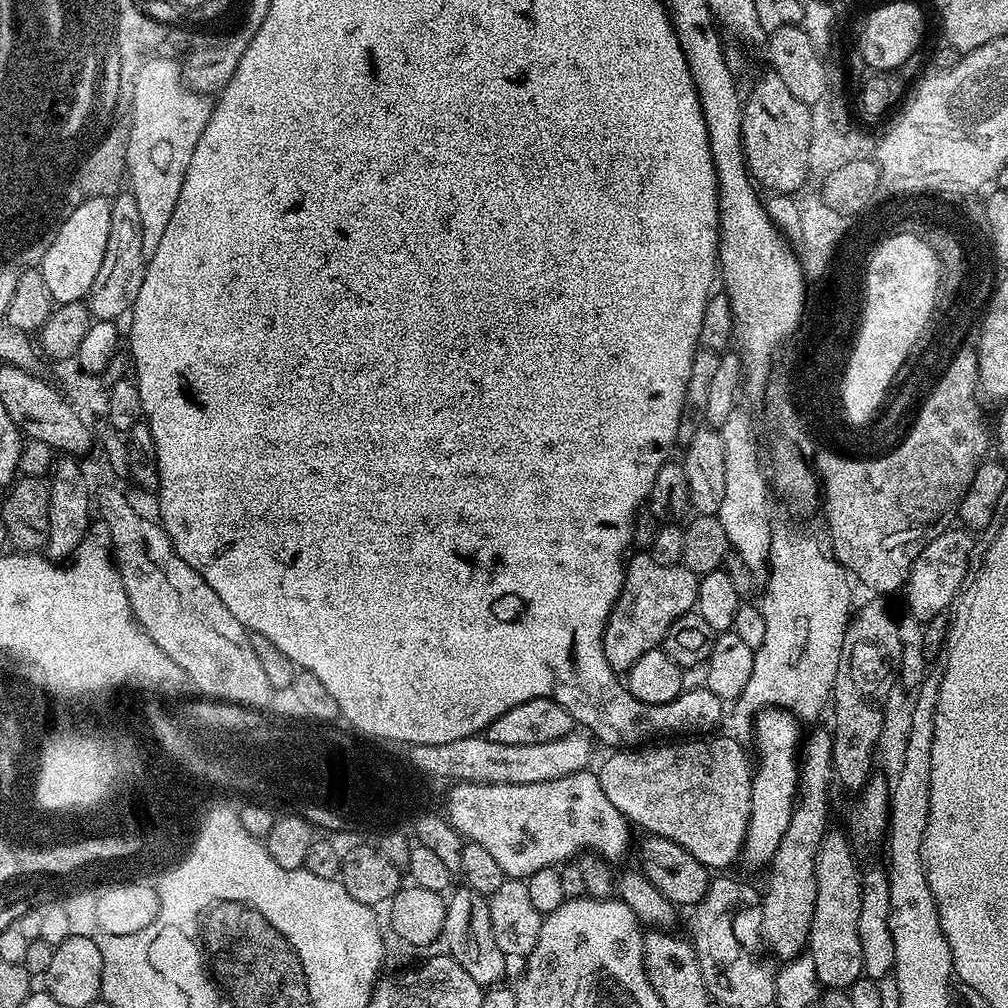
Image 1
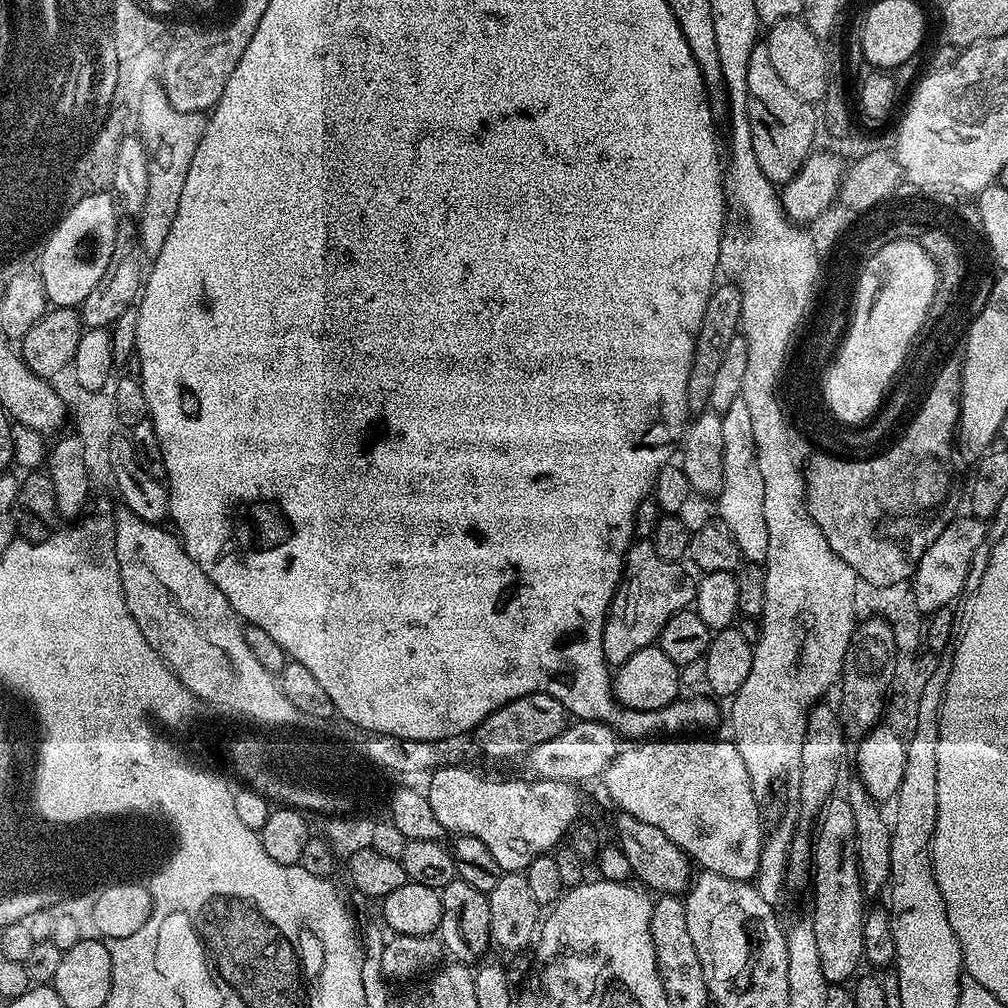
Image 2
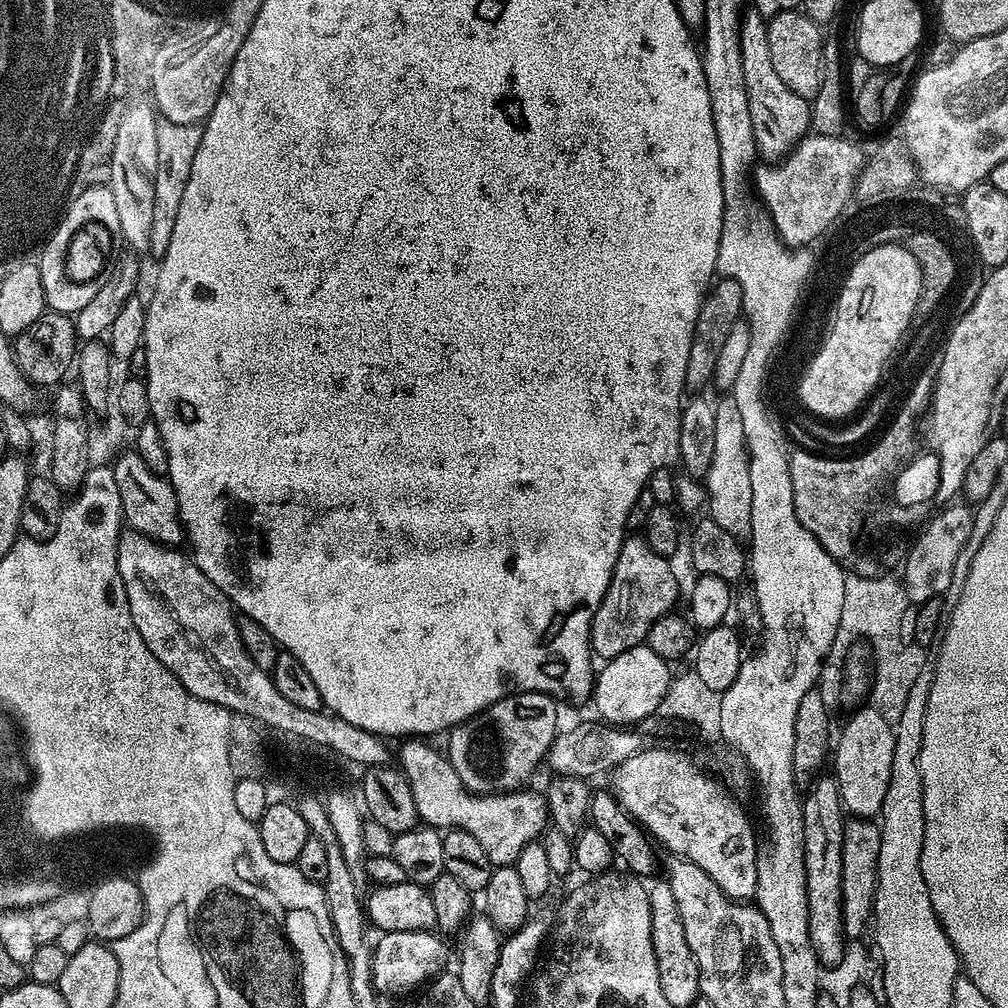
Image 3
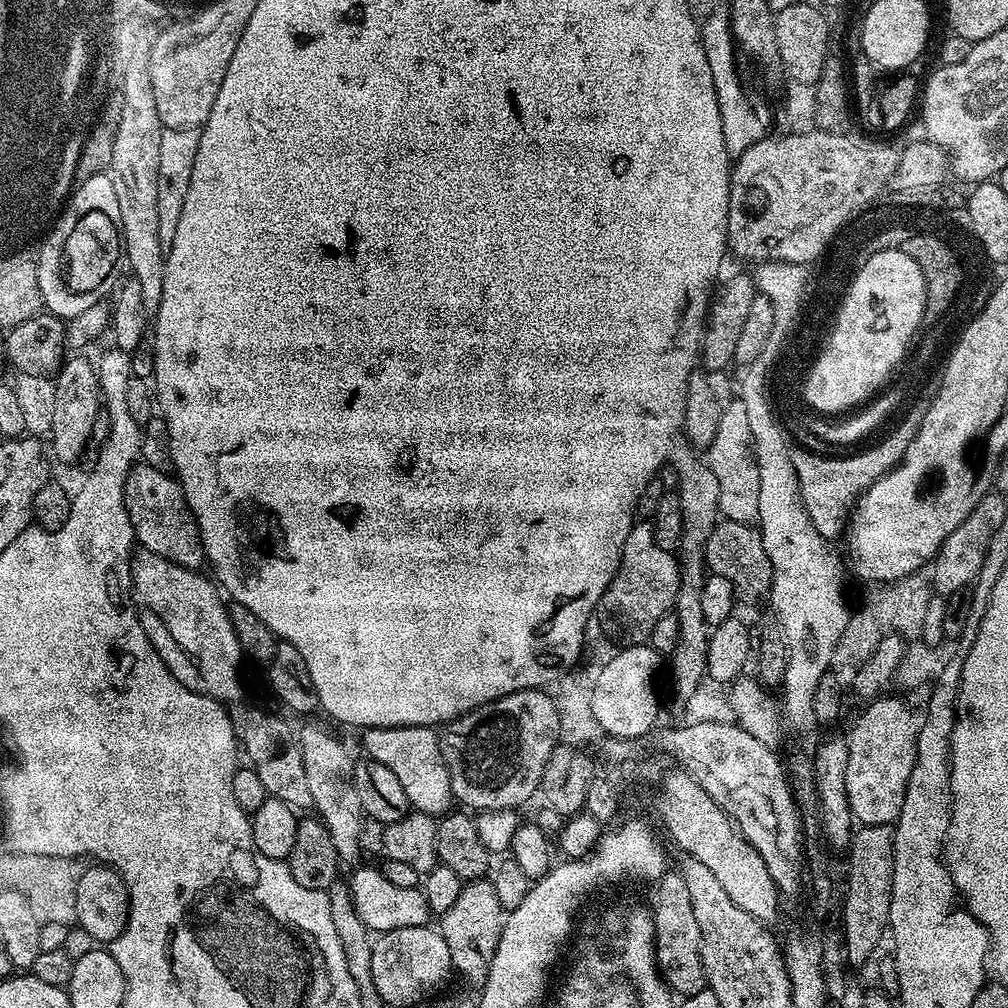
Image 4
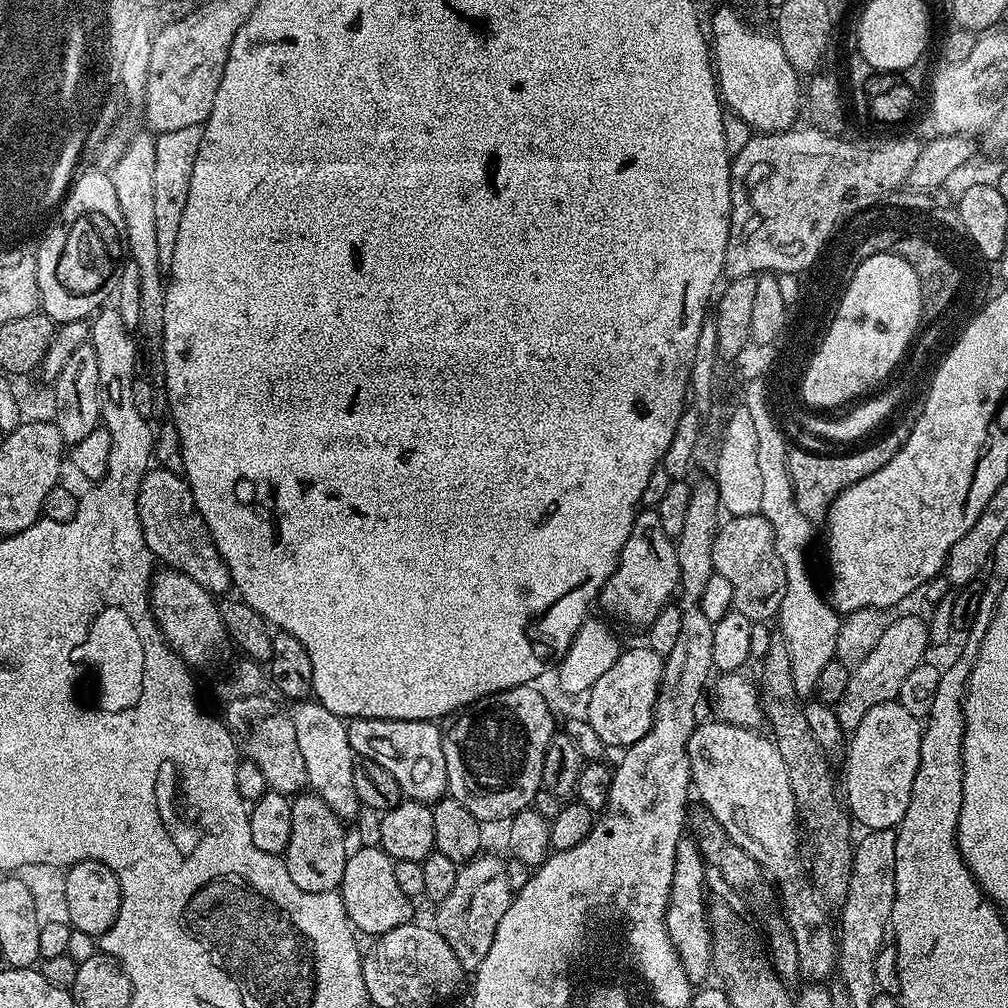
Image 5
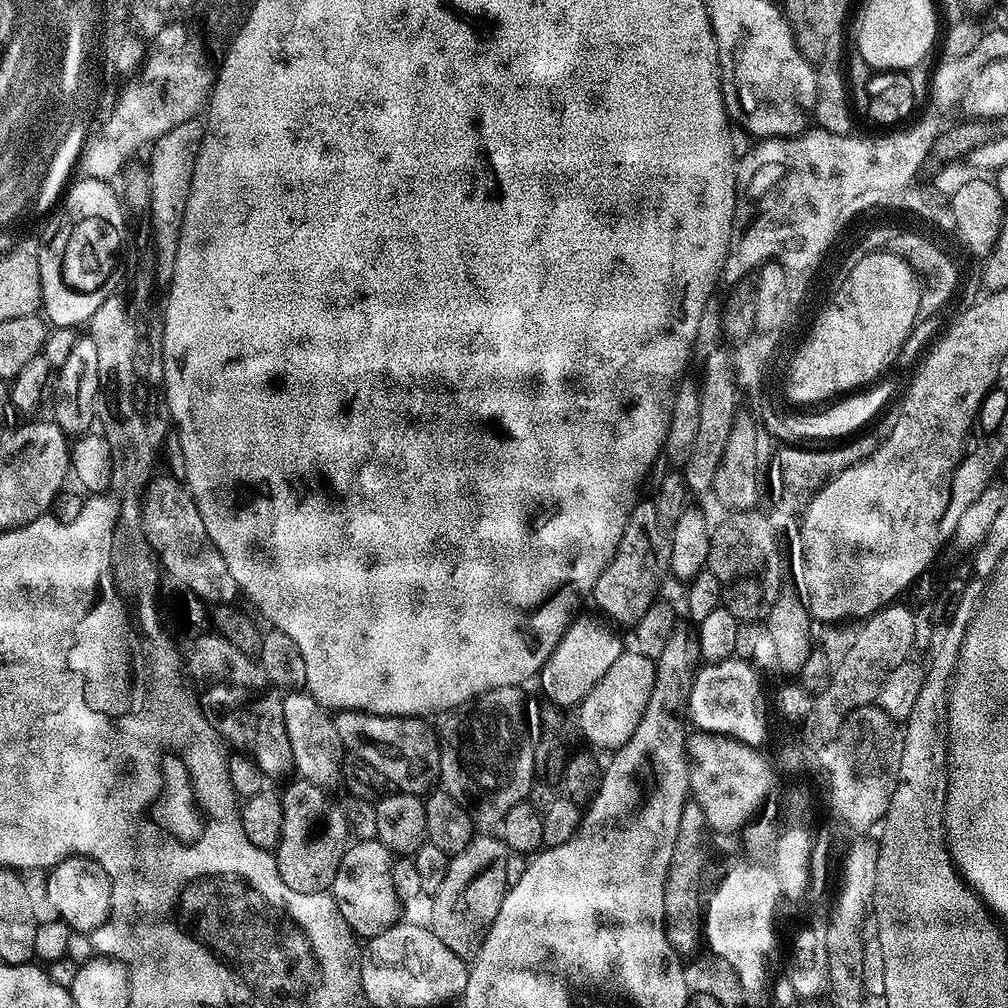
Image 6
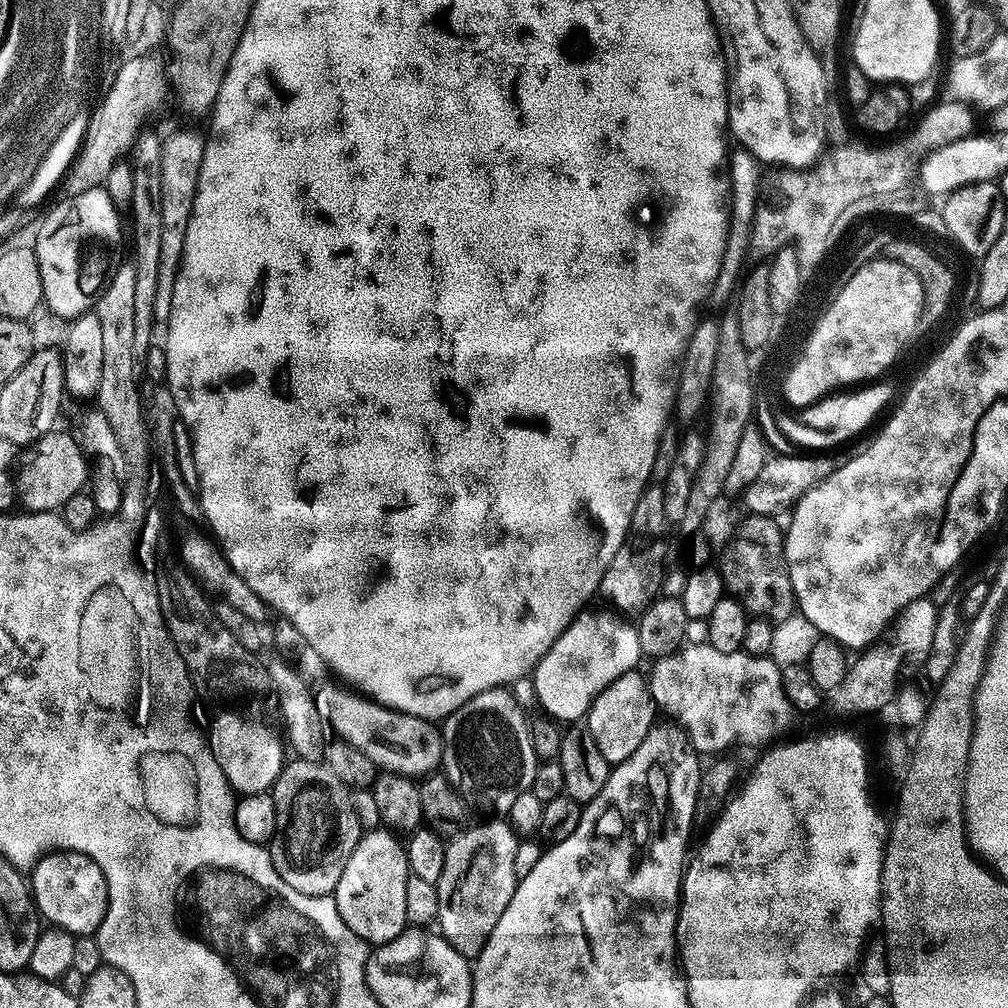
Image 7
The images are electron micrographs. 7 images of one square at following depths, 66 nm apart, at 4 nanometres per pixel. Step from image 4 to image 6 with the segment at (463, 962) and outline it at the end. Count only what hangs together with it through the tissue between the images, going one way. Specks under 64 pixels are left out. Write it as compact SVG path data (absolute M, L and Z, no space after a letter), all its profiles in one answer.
M476 834L464 850L449 859L446 878L442 878L442 886L438 886L430 900L433 934L466 962L475 960L478 950L482 950L482 942L490 926L494 926L494 918L498 918L510 887L506 876L510 849L499 835L492 835L496 834Z

